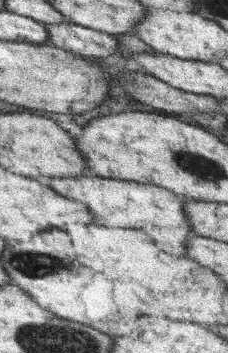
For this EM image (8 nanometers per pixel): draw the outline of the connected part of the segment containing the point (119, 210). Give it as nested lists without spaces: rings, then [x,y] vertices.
[[[97,175],[79,176],[69,178],[49,178],[45,182],[51,182],[59,194],[67,198],[75,198],[82,202],[95,221],[106,227],[141,229],[158,244],[165,252],[185,257],[190,248],[190,237],[195,235],[192,221],[189,220],[184,209],[187,199],[178,195],[175,191],[162,186],[149,185],[147,183],[125,181],[105,178]]]

